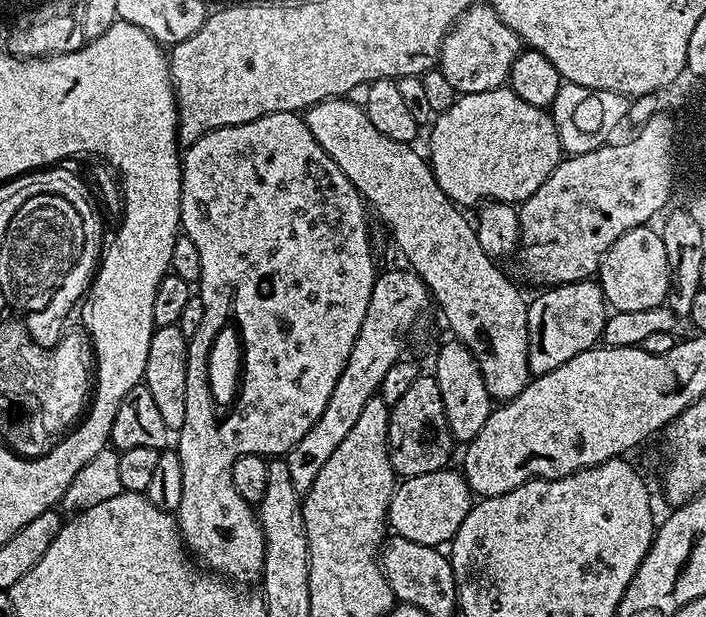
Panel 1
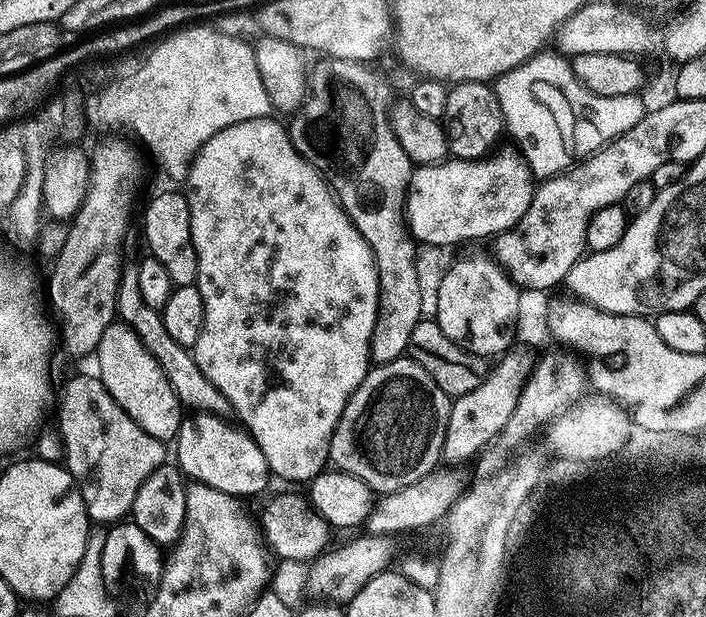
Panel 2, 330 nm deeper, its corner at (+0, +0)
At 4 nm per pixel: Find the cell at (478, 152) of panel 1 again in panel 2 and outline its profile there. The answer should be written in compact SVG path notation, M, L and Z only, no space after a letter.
M504 148L497 156L488 154L477 160L457 160L445 158L438 164L425 164L417 167L408 183L408 203L406 215L408 228L420 244L460 244L463 240L476 240L479 236L495 238L507 228L513 228L526 214L532 201L534 177L528 162L519 151Z

